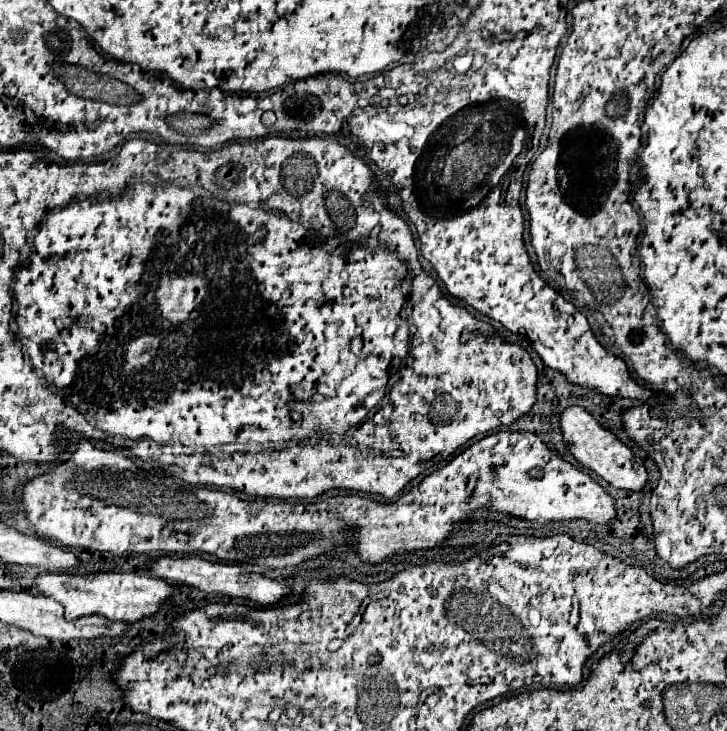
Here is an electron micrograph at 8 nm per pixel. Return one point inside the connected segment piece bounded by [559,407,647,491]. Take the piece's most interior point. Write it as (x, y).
(597, 449)

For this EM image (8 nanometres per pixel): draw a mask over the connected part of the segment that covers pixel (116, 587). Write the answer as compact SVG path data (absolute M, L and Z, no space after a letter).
M41 573L35 577L37 593L53 597L65 607L67 619L83 615L103 615L109 621L139 621L151 617L159 605L173 593L173 587L163 579L133 575L133 573L97 573L97 575L67 575L67 573Z

